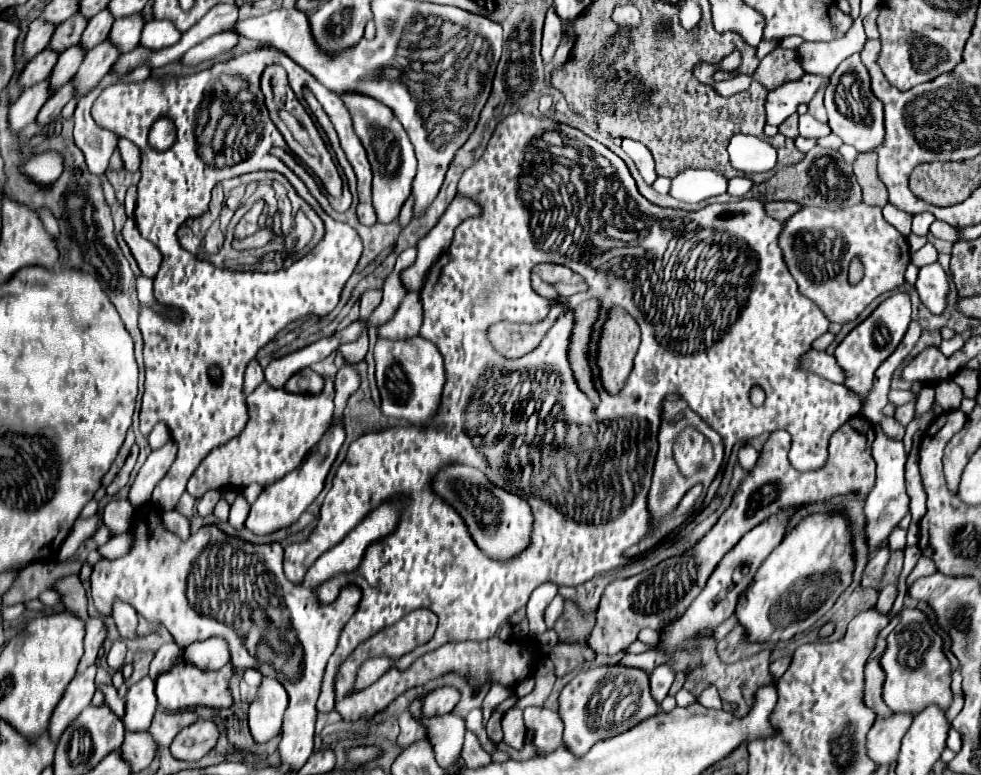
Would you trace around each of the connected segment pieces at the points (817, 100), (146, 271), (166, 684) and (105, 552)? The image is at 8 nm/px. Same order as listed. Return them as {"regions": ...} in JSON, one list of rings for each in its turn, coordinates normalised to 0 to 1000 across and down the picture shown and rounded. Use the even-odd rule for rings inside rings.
{"regions":[[[[835,115],[829,128],[824,134],[824,146],[830,150],[833,155],[843,159],[843,146],[840,137],[840,117],[841,115]]],[[[129,288],[125,293],[125,308],[129,311],[136,332],[140,334],[144,352],[148,357],[156,360],[160,355],[160,350],[162,350],[164,342],[164,334],[160,334],[160,329],[164,329],[162,321],[156,314],[152,314],[150,308],[144,306],[144,301],[140,298],[138,288]]],[[[182,853],[174,866],[160,874],[158,897],[162,902],[162,910],[168,917],[178,917],[178,915],[189,915],[189,912],[217,912],[217,915],[233,912],[238,907],[235,894],[233,894],[235,868],[238,868],[235,858],[229,858],[223,866],[205,866],[195,855]]],[[[131,685],[129,688],[125,688],[125,690],[117,690],[117,693],[113,693],[105,706],[101,706],[99,711],[101,711],[101,716],[103,719],[111,719],[111,721],[119,721],[119,719],[125,719],[131,708],[134,703],[134,693],[131,693]]]]}

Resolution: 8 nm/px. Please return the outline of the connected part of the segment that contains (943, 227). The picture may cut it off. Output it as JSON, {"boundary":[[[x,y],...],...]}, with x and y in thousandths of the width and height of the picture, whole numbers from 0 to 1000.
{"boundary":[[[953,283],[953,285],[949,288],[949,301],[951,301],[955,308],[963,308],[963,311],[969,311],[969,314],[976,311],[976,295],[969,293],[969,290],[963,288],[963,285],[957,285],[957,283]]]}

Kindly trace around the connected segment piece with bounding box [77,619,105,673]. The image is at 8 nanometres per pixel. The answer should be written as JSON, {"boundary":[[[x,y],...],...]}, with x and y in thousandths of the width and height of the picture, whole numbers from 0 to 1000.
{"boundary":[[[89,799],[87,801],[87,843],[81,853],[78,868],[85,868],[91,858],[95,858],[99,853],[99,843],[101,843],[105,825],[107,825],[105,801],[103,799]]]}

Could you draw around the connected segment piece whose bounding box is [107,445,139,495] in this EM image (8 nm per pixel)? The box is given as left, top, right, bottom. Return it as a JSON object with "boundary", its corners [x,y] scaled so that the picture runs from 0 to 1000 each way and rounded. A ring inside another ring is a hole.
{"boundary":[[[136,574],[134,585],[131,585],[131,590],[129,590],[129,595],[127,595],[127,600],[125,600],[123,608],[117,613],[115,623],[109,628],[109,639],[117,639],[121,631],[125,631],[125,628],[129,626],[129,621],[131,621],[131,610],[134,610],[136,603],[138,603],[140,587],[142,587],[142,579],[140,579],[140,574]]]}

